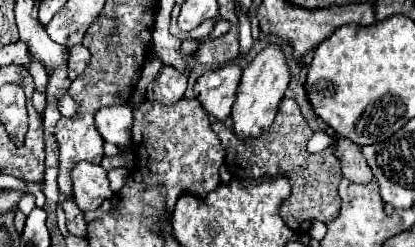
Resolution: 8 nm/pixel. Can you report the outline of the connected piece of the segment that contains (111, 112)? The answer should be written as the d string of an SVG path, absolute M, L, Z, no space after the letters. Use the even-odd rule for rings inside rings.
M111 105L105 109L97 109L95 125L107 143L113 143L117 147L125 147L131 143L133 115L129 107Z

